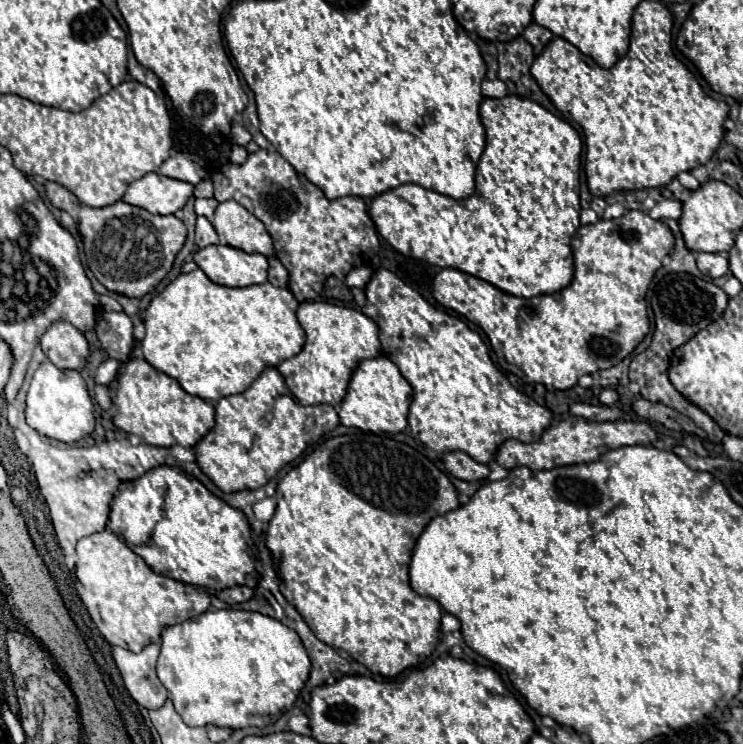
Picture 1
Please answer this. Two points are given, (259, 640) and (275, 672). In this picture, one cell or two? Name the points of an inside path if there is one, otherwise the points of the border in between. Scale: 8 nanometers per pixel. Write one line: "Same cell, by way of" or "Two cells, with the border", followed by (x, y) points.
Same cell, by way of (268, 659)

